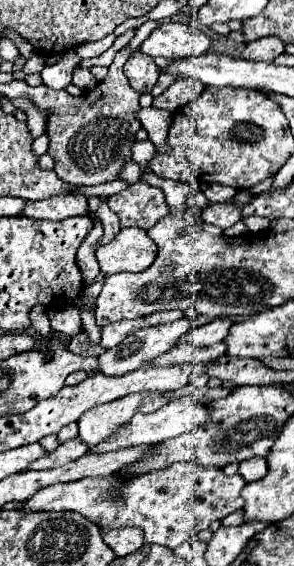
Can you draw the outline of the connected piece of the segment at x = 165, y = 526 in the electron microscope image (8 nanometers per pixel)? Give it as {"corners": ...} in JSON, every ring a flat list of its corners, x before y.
{"corners":[[174,462,164,470,154,470,128,478,114,472,110,476,80,478,66,484,46,486,24,504,24,510,78,512,90,518,102,530,136,526,144,532,148,544,162,544,174,550,184,540,208,528,214,520,222,520,224,516,242,510,244,500,240,498,240,492,244,486,246,482,240,474,228,476,222,468,216,466]]}

